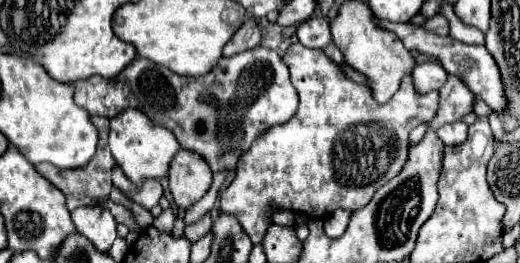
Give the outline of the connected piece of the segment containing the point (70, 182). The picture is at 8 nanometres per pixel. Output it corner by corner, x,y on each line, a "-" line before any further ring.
91,117
93,123
97,125
99,129
99,145
97,145
97,153
93,157
93,161
89,165
85,165
83,169
67,169
67,171
61,171
61,169
55,169
47,163
43,165
35,165
35,169
47,177
59,191
65,193
67,197
67,207
69,209
75,209
75,207
81,207
81,205
87,205
87,207
95,207
99,201
105,201
109,199
109,193
113,189
111,185
111,169
115,167
115,159
111,157
109,153
109,147
107,147
107,133
109,133
109,119
105,117

